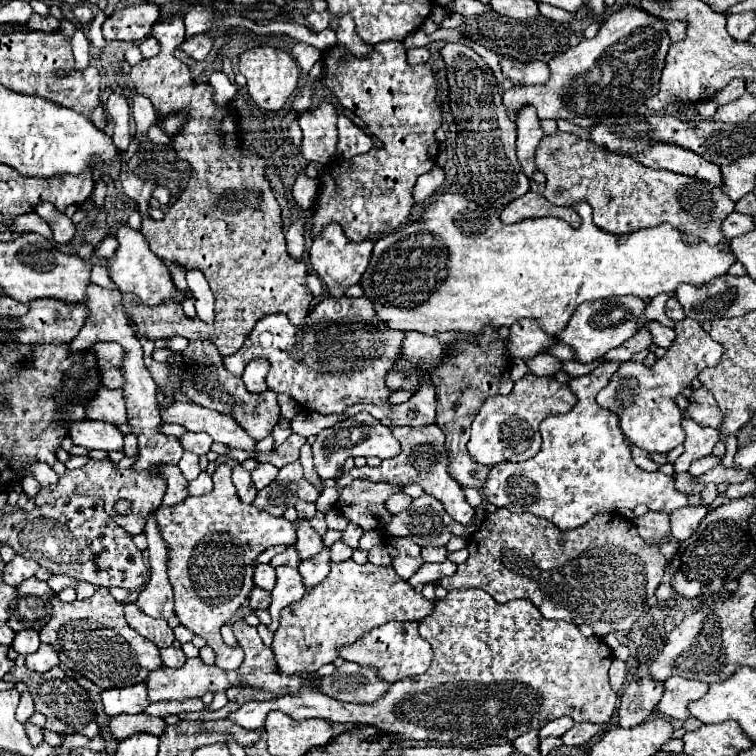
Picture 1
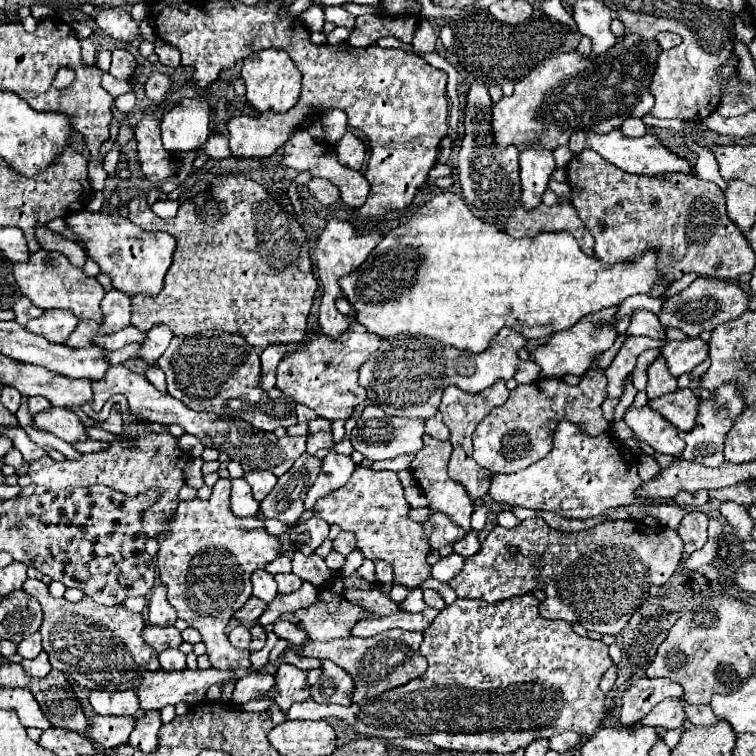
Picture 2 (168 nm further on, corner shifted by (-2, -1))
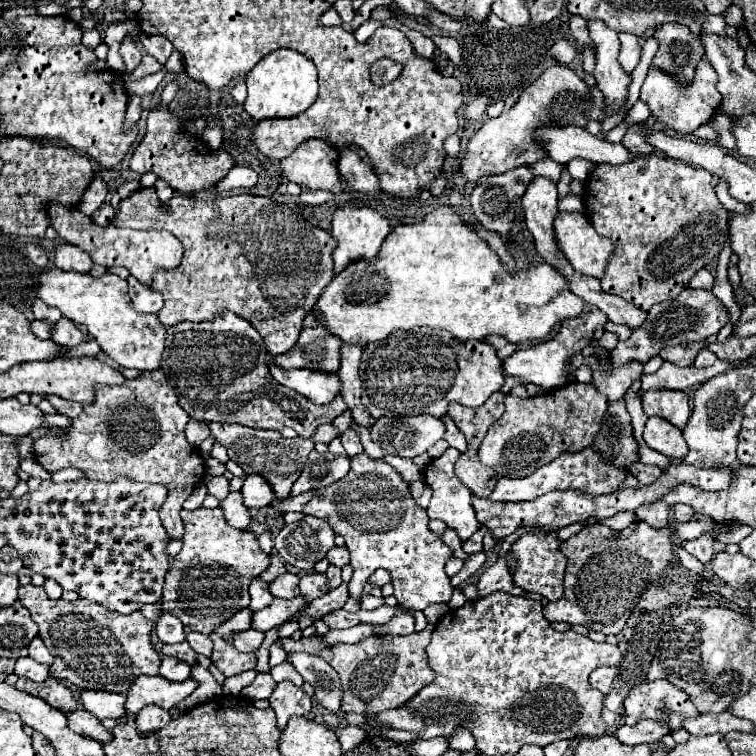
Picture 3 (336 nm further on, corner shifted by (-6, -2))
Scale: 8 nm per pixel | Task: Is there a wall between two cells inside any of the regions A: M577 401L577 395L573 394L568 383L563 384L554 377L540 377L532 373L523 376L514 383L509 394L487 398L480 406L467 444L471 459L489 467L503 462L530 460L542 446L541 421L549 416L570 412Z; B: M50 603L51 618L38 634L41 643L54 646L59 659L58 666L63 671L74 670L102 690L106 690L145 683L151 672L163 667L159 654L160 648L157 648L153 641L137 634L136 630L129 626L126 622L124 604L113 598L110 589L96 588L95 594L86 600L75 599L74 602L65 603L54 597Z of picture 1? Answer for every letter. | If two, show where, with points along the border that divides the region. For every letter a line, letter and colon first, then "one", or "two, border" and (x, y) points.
A: one
B: one

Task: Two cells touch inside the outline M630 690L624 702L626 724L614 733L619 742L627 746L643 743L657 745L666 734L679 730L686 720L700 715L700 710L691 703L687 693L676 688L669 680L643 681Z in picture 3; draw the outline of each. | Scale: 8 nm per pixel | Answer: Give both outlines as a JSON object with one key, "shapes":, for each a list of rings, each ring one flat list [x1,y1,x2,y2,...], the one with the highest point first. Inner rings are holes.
{"shapes":[[[659,679,654,681,643,681,632,686,625,698,625,719,628,725,649,719,658,723,665,724,671,732,679,730,688,719,694,719,700,715,694,704,691,703,686,692,676,688,669,680]],[[643,720,637,724,622,725,616,730,615,737,620,743,627,746,636,746,636,744,657,745,660,740,671,733,671,729,665,724,658,723,654,720]]]}

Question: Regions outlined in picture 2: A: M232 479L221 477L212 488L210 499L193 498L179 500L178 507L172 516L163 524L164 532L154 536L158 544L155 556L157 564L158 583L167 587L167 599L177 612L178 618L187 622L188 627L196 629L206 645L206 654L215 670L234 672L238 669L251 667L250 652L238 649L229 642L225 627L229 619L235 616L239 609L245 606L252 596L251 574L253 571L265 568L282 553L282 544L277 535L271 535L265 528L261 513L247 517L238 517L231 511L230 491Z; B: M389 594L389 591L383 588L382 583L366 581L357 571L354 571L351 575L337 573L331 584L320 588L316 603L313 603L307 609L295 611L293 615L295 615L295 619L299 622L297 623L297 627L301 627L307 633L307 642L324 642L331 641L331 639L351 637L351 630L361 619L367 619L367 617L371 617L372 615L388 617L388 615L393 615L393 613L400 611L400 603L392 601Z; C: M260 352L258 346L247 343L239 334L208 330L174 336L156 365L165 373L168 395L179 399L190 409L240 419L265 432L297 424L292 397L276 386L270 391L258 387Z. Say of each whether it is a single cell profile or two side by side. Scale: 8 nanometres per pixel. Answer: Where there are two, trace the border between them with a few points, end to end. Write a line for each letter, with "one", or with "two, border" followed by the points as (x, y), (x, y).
A: one
B: one
C: one

